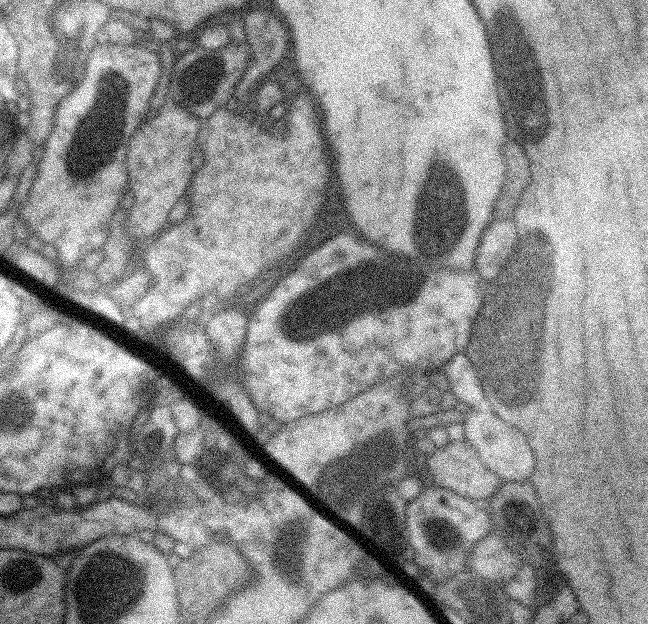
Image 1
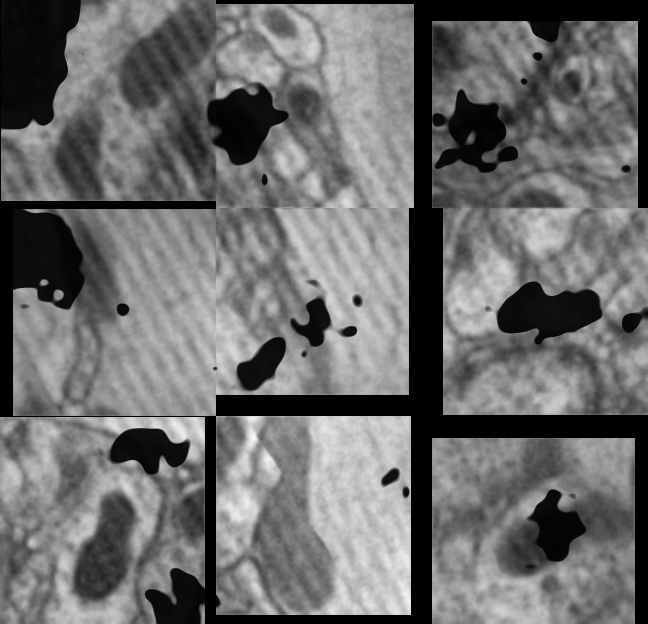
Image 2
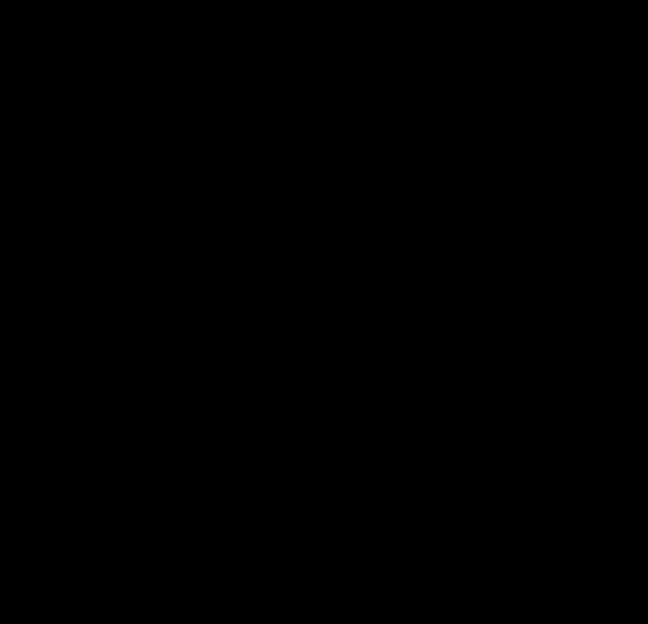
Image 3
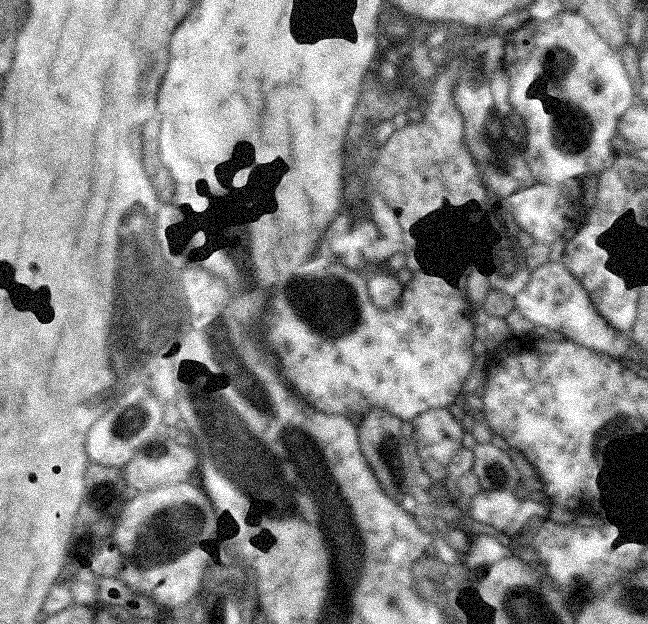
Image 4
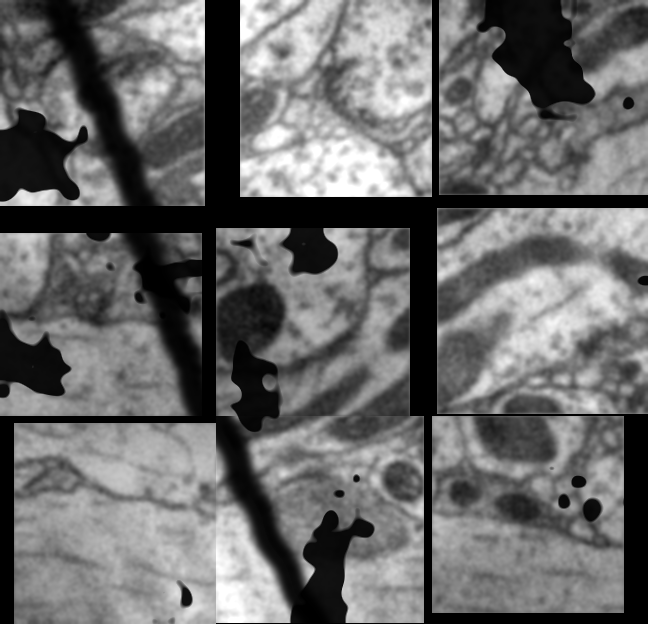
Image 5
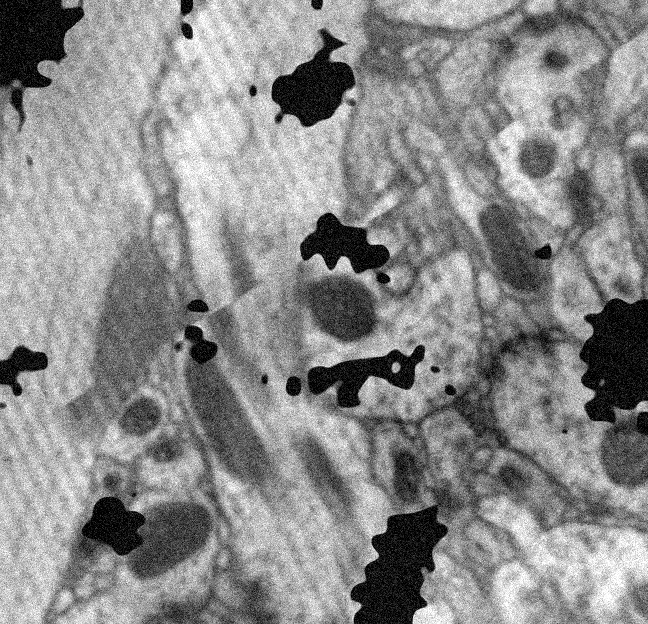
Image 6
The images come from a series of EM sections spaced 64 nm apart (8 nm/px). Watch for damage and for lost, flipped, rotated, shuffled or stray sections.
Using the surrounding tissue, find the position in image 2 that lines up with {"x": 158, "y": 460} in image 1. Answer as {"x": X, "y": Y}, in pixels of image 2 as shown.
{"x": 578, "y": 100}

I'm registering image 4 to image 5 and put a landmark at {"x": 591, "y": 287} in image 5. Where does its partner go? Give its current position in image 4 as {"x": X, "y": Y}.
{"x": 306, "y": 597}

